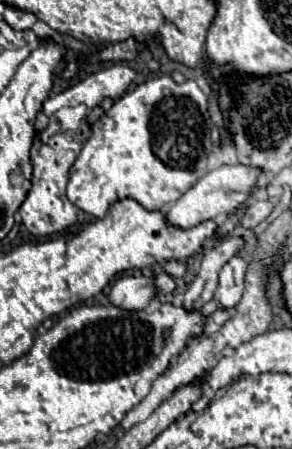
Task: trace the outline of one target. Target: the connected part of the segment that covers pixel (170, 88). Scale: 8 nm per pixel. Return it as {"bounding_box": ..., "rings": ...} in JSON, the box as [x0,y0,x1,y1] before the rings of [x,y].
{"bounding_box":[67,76,213,218],"rings":[[[171,76],[151,78],[117,98],[111,110],[91,126],[91,136],[69,170],[67,198],[95,218],[103,218],[109,204],[121,198],[135,198],[147,210],[161,210],[179,200],[207,170],[207,156],[203,150],[207,148],[209,132],[213,132],[213,122],[207,96],[193,80],[177,84]]]}

